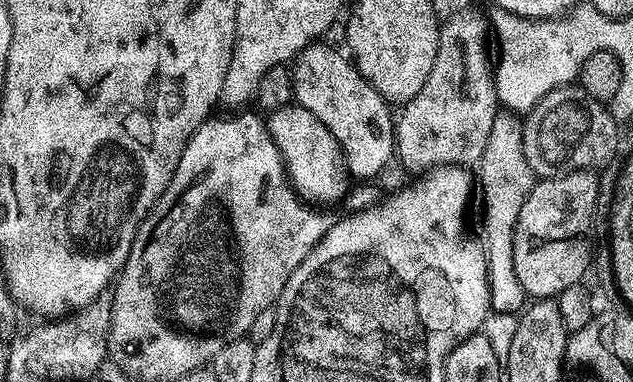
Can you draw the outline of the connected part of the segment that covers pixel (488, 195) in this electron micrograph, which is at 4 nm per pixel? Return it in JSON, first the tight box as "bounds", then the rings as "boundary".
{"bounds":[475,112,534,314],"boundary":[[[498,112],[495,123],[491,123],[491,135],[487,135],[487,147],[483,147],[483,155],[475,166],[475,185],[479,193],[481,189],[479,244],[485,252],[485,275],[489,278],[489,308],[494,313],[520,314],[527,305],[527,294],[515,275],[513,228],[534,184],[534,171],[523,155],[522,126],[518,118],[511,113]]]}

